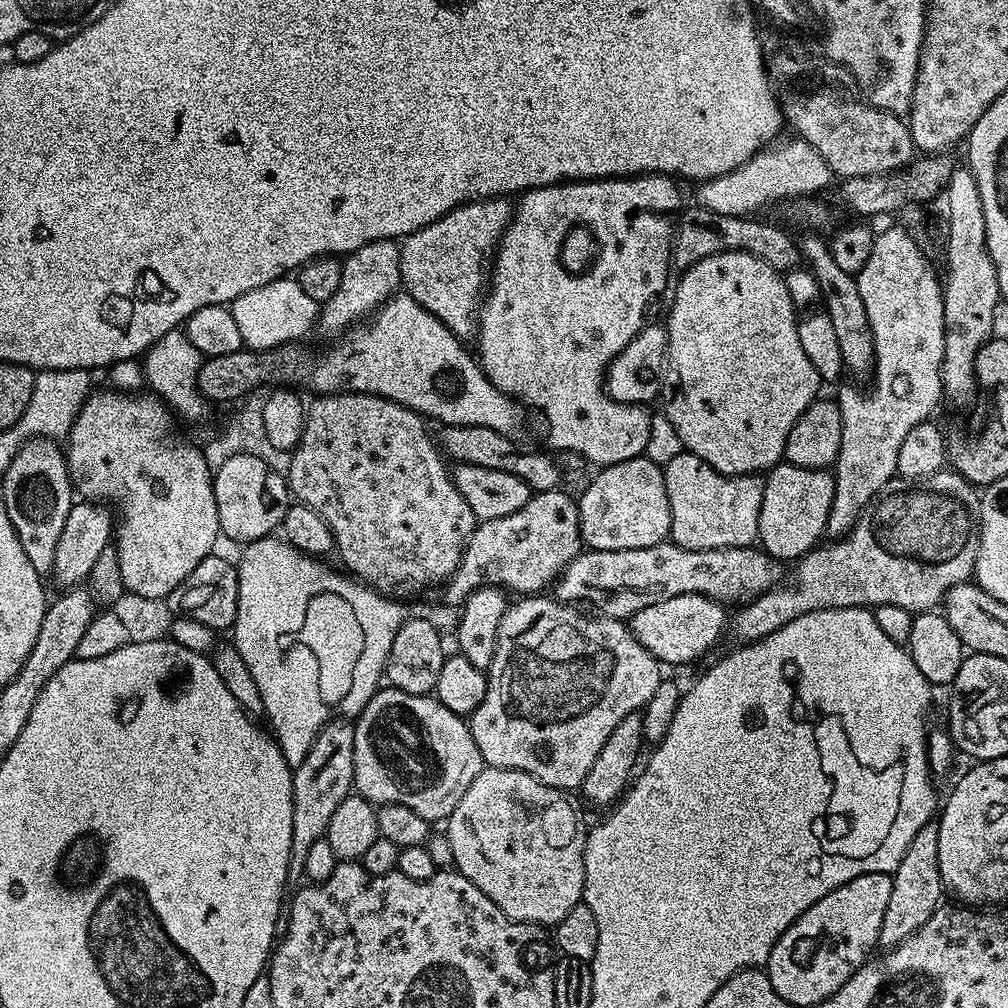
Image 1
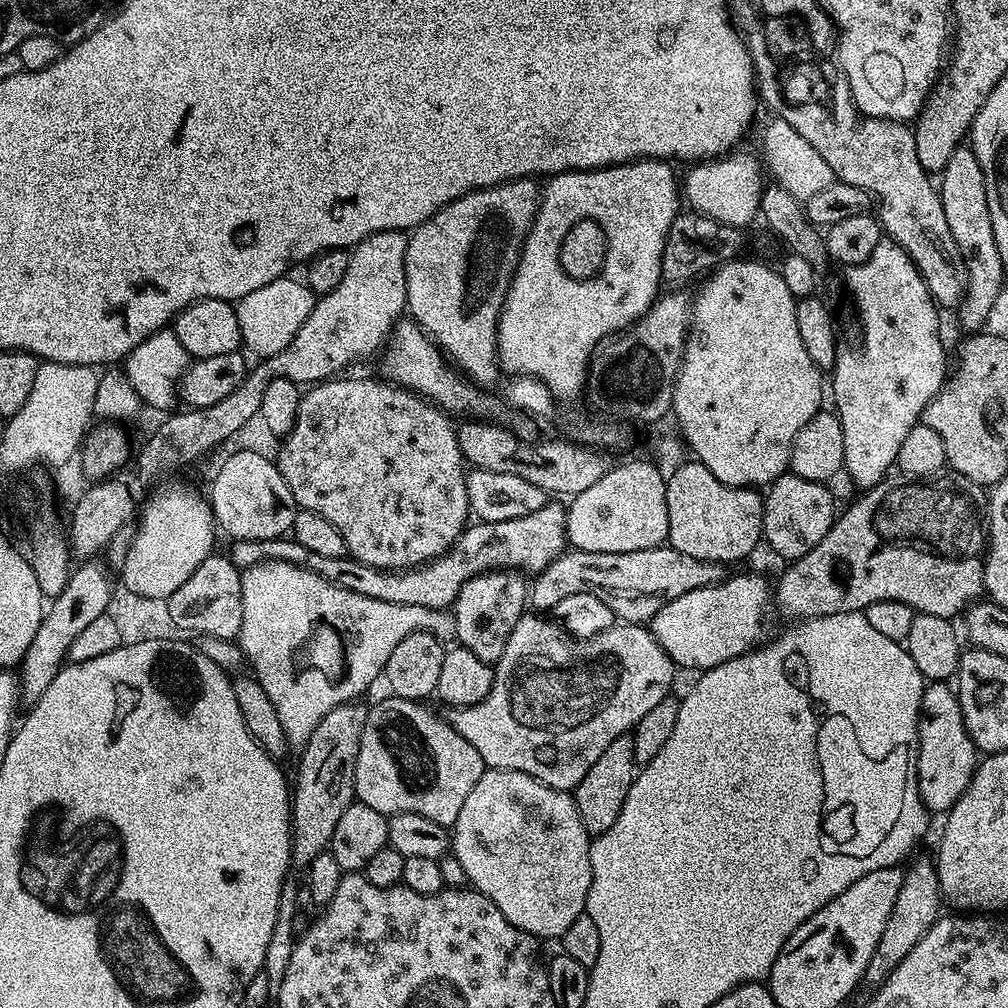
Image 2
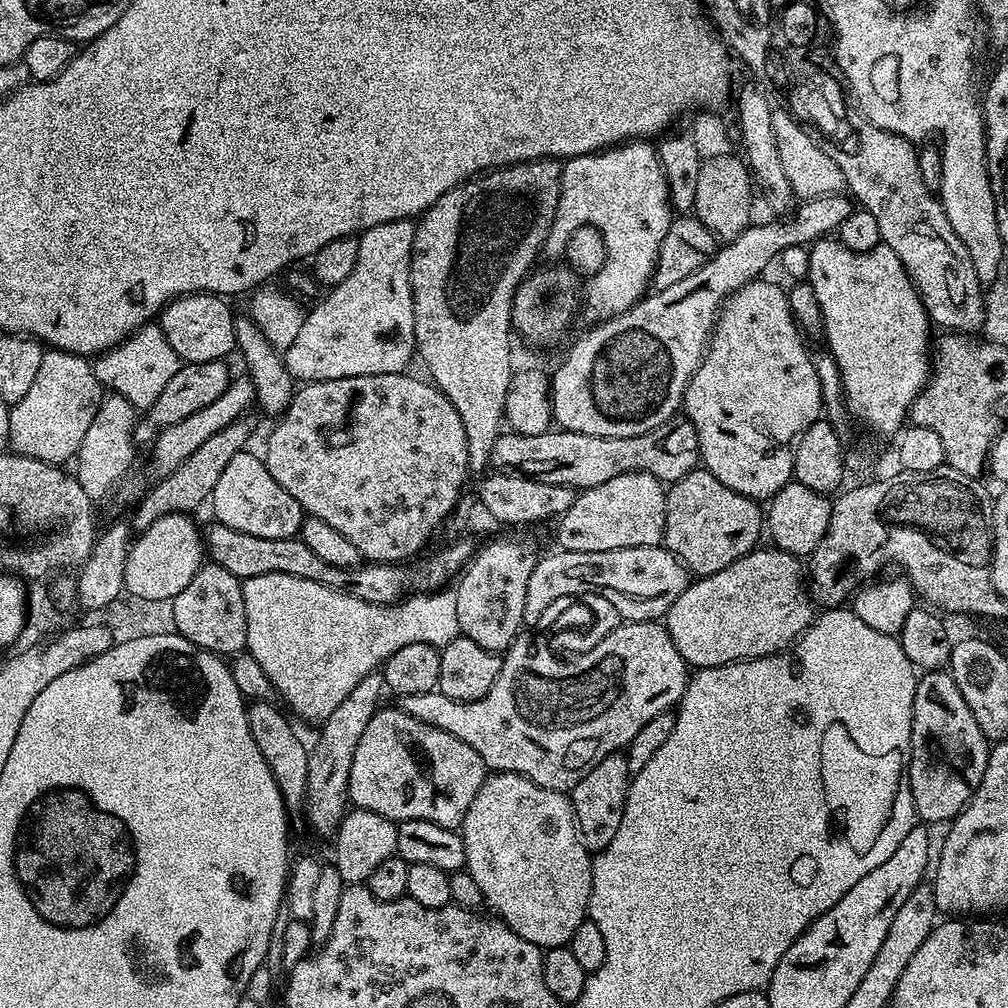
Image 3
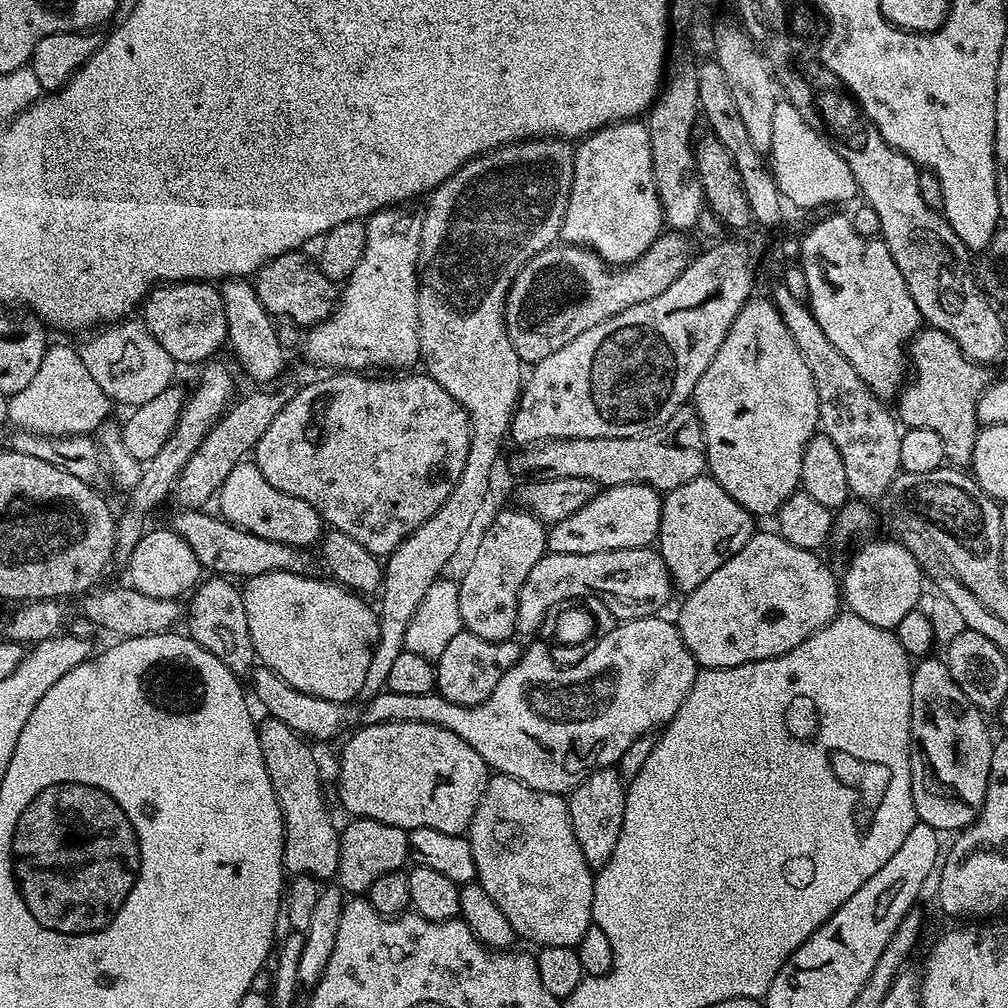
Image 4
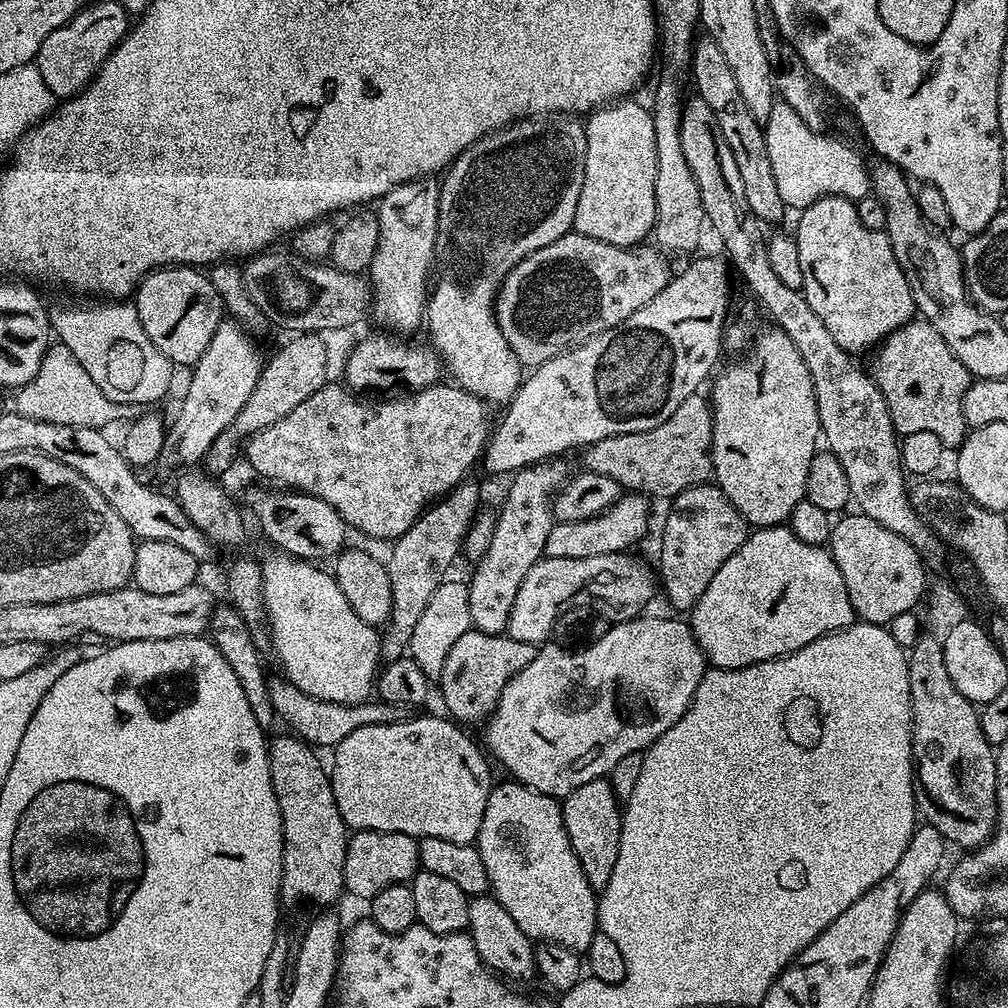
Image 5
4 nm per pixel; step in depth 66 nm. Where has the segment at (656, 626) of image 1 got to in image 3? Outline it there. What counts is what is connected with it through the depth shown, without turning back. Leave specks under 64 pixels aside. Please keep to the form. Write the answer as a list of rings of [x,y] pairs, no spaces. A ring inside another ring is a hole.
[[[757,546],[753,548],[751,552],[747,552],[742,558],[738,558],[738,562],[730,562],[730,566],[726,566],[714,574],[693,579],[689,583],[688,589],[682,594],[678,594],[678,598],[669,606],[666,613],[668,633],[674,642],[674,646],[678,646],[678,654],[682,654],[684,661],[693,669],[726,666],[727,664],[736,664],[739,660],[756,660],[759,656],[772,656],[776,652],[783,652],[789,646],[795,644],[800,639],[801,634],[807,630],[808,625],[812,623],[814,619],[814,611],[812,612],[814,601],[809,589],[806,587],[806,572],[801,561],[797,557],[791,556],[789,552],[783,552],[778,547],[764,547]]]

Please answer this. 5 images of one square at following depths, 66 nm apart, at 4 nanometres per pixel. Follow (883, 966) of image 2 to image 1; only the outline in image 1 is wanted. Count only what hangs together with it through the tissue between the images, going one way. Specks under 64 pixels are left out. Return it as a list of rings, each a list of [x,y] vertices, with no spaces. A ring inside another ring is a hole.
[[[938,823],[922,826],[922,830],[914,834],[914,842],[906,846],[906,854],[902,854],[902,862],[898,862],[898,870],[891,873],[891,877],[890,902],[880,931],[879,947],[884,950],[896,948],[910,938],[910,934],[917,932],[941,907],[940,892],[945,891],[945,886],[938,870]]]

